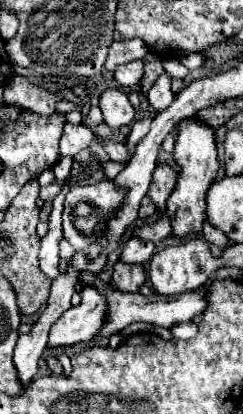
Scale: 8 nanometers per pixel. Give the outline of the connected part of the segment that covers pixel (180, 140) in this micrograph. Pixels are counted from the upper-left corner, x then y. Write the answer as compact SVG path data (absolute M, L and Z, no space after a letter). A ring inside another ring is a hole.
M195 115L185 119L179 129L173 159L179 165L177 187L167 203L167 211L173 223L173 235L177 237L197 235L201 233L203 219L205 219L205 195L207 195L209 185L215 181L217 169L219 169L219 159L217 159L217 149L215 149L215 131L207 125L201 125Z

